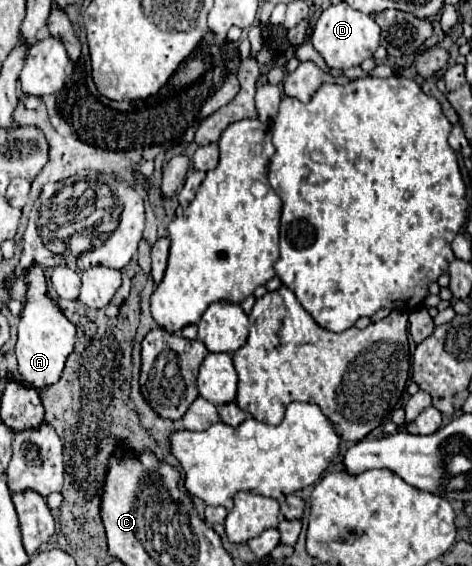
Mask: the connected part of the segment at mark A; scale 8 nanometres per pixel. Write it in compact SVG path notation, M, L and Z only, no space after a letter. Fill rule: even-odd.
M34 265L28 271L26 283L28 283L26 307L22 311L22 319L18 325L18 341L16 341L18 375L22 381L28 381L32 389L42 391L44 387L60 381L60 373L64 371L66 359L74 347L76 327L60 313L60 307L46 295L46 277L38 265Z

